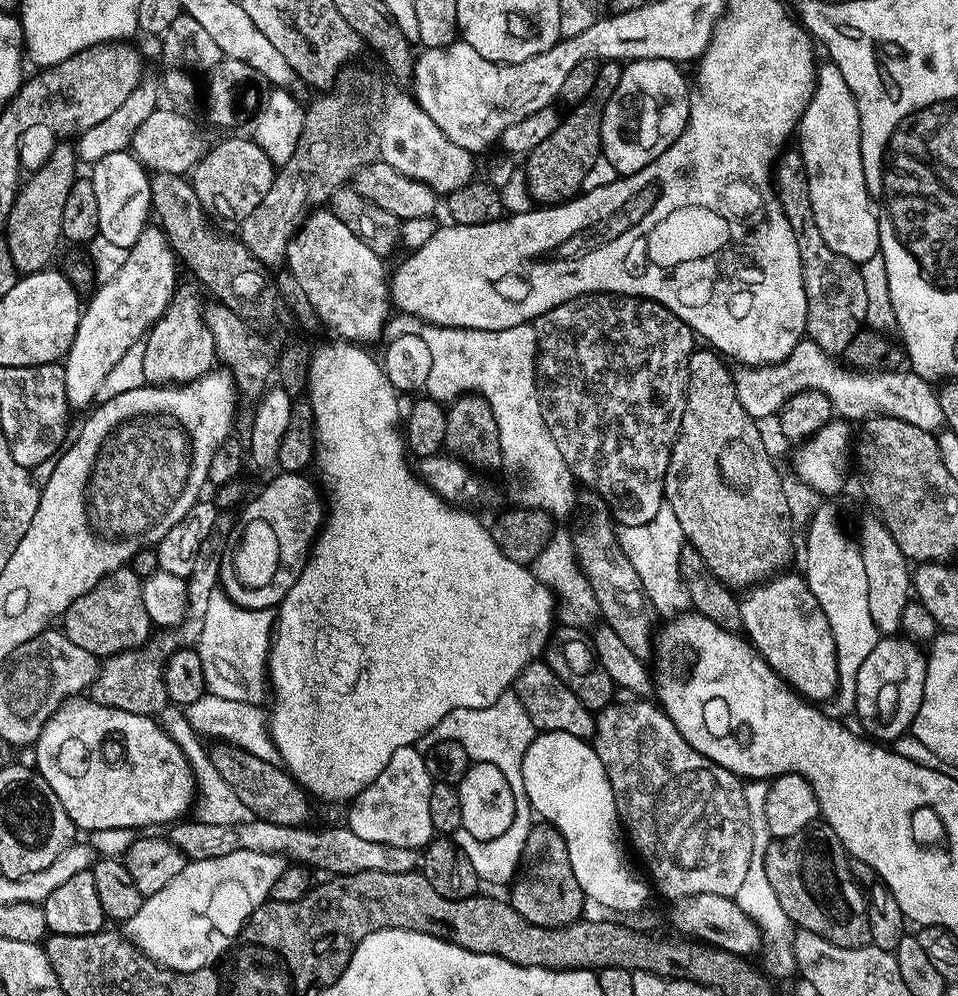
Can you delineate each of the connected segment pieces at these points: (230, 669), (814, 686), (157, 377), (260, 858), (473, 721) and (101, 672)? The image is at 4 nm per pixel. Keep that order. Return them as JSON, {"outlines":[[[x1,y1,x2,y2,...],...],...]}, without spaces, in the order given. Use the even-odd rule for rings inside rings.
{"outlines":[[[217,590,208,596,208,605,202,608,205,622,198,641,204,686,209,693,231,701,263,705,266,700,266,673,268,649,274,635,277,613,271,608,243,608,228,597,227,592]],[[780,574,767,582,753,587,748,597,740,600,740,613,744,623,743,631,753,648,761,658,781,676,787,684,792,685,801,696,812,702,821,702,837,695,837,684,840,675,836,665,836,647,830,630,830,622,826,622,826,614,822,614,822,606,818,606,818,598,808,588,808,581,803,575,788,576]],[[183,294,173,297,165,312,148,329,143,346,144,378,148,382,198,380,213,367,217,359,214,338,204,325,202,304,199,304,194,297]],[[235,850,232,854,218,858,185,863,184,869,174,874,174,878,170,878,170,882,166,882,162,890,158,890,153,896,146,896,138,914,126,921,127,939,161,968,171,968,174,972,193,972,215,965,232,947,252,912,271,897,274,882,278,882,278,874,282,874,285,866,286,860,282,856,249,850]],[[509,690,500,695,498,702,485,708,459,708,446,714,446,718,442,718,442,722,438,722,438,726,434,726,432,732,427,732,420,739,419,747,427,750,438,742,447,740,458,742,462,750,466,750,469,761,477,764,490,762,498,766,502,774,506,774,506,782,510,782,514,790,520,790,524,787,526,750,537,735,538,729,534,726,534,722,530,722,530,714,526,714,526,706,522,706,515,691]],[[150,639,140,648,131,648,107,657,99,665,96,680,90,689,91,699,127,712,131,708,142,708,142,716,148,716,148,708,154,704,166,706,162,698,168,698,164,686,164,667,168,659,168,648,164,648,164,644,156,648]]]}

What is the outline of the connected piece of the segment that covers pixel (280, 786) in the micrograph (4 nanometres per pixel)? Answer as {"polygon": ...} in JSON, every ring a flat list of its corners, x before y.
{"polygon":[[216,746,218,748,211,749,210,759,214,770,218,770,218,774,222,778,222,782,226,782,226,786,230,786,230,790,234,790,234,794,240,800,241,809,248,808,253,817,258,820,265,820,270,823,277,823,278,826,296,827,307,825,308,820,308,800,309,793,305,792,287,771,279,763,271,760,263,760,256,758,253,754,248,753,244,749,231,746]]}

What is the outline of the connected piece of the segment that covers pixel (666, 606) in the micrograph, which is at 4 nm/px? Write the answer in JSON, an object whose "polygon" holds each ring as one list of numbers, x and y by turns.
{"polygon":[[664,501,654,518,642,526,620,528,617,538,628,562,640,580,639,587,651,604,665,616,683,613,689,606,689,592,680,576,681,550,685,547,684,531,673,507]]}

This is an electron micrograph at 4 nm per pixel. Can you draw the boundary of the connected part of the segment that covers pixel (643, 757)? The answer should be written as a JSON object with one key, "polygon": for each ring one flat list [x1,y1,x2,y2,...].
{"polygon":[[632,698,629,701,629,704,613,702,607,708,600,709,596,716,596,735,594,737,596,753,598,758,602,758,602,766,606,770,610,786,614,790,616,813,620,816,622,832,627,843,628,840,632,843,633,850,640,855,641,862,648,867,654,888,654,883,656,883,657,890,662,895,668,896,669,901,680,900,683,896,690,894,722,894,723,896,735,897,736,892,742,887,743,880,746,879,746,870,750,866,750,858,752,857,752,819,746,806,744,784,741,777,722,766,718,766,710,758,698,754,698,750,694,750,694,746,690,746,690,742,686,742,686,738,682,738,682,734,678,734,674,722,670,722,670,718,663,708,644,698]]}

